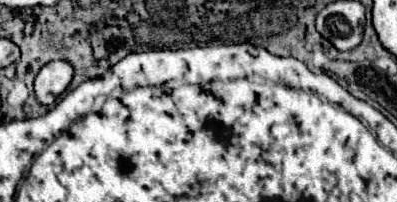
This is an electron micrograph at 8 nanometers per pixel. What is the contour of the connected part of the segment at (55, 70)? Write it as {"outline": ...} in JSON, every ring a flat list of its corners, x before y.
{"outline":[[52,60,52,62,44,64,34,80,34,92,36,92,38,100,46,106,54,104,56,98,72,82,72,76,74,76,74,68,66,60]]}

